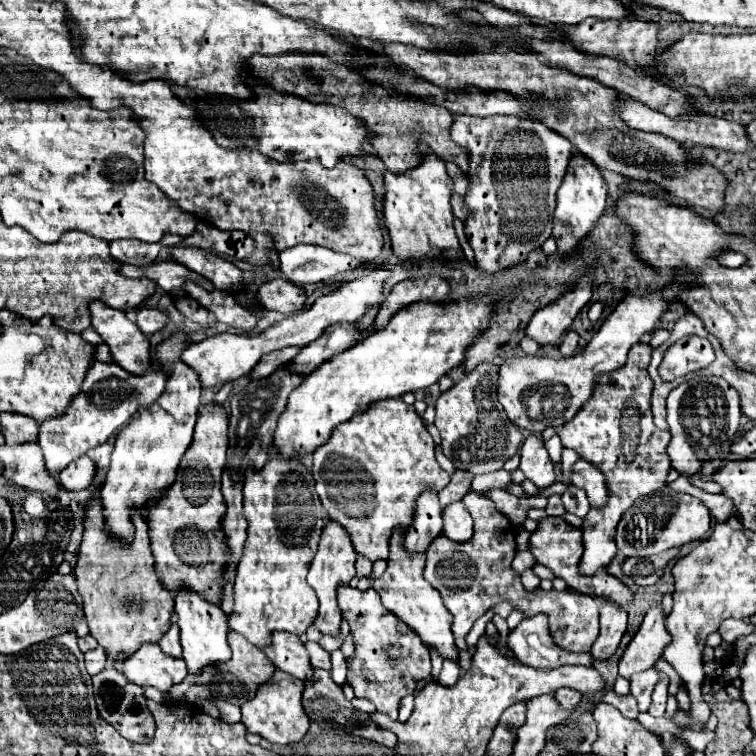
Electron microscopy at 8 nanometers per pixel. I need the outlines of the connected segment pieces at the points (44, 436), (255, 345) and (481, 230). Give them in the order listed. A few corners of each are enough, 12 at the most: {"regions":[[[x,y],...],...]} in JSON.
{"regions":[[[91,361],[65,413],[39,423],[47,473],[105,443],[167,375]],[[387,267],[341,283],[261,333],[219,333],[183,361],[203,387],[249,373],[269,351],[305,347],[381,301]],[[455,115],[477,267],[551,235],[573,145],[513,115]]]}

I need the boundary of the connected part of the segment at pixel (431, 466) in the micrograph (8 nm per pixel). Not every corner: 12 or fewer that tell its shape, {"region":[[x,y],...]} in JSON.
{"region":[[369,405],[313,451],[329,519],[387,559],[449,481],[423,419]]}

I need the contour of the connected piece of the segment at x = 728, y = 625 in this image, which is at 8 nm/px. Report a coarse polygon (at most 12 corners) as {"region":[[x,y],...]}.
{"region":[[735,619],[719,627],[723,641],[733,643],[737,637],[755,631],[753,625]]}

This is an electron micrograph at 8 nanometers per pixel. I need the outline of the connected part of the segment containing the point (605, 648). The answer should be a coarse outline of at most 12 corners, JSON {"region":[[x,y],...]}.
{"region":[[599,607],[601,631],[591,647],[595,659],[615,653],[627,631],[627,611]]}

